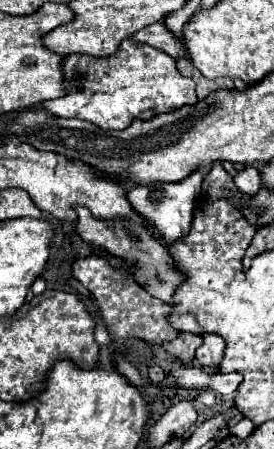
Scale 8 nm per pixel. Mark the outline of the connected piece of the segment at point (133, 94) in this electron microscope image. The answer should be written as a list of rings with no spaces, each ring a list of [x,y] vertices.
[[[125,40],[113,56],[93,58],[71,54],[63,60],[67,96],[43,102],[43,108],[59,118],[81,118],[103,130],[125,130],[135,118],[151,120],[157,114],[197,104],[195,82],[177,72],[175,58],[135,40]]]

